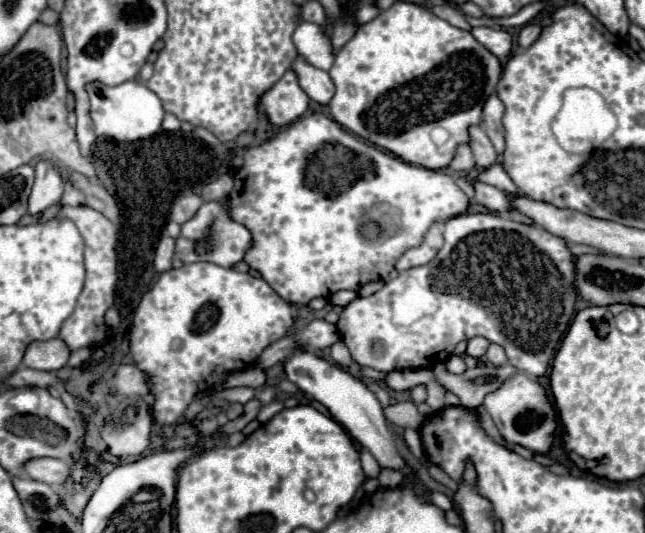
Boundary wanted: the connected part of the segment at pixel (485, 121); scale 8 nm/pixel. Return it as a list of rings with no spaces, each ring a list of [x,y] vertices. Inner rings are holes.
[[[494,92],[484,108],[482,108],[482,128],[486,130],[488,138],[492,140],[498,154],[504,150],[504,128],[502,128],[502,116],[504,116],[504,104],[500,104],[498,94]]]

